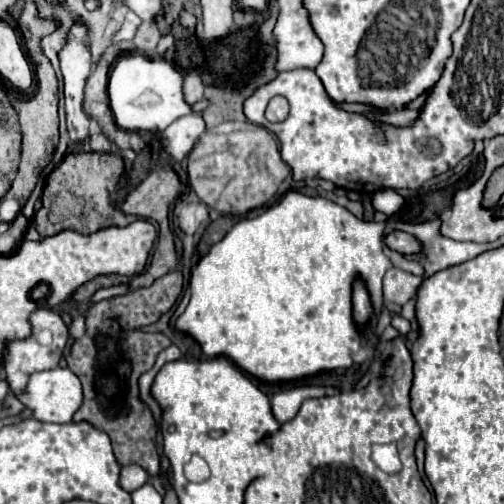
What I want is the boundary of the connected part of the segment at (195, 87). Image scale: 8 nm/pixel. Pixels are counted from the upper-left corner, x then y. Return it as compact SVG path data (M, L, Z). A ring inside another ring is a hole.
M191 71L191 75L185 75L183 97L187 105L195 105L203 99L203 81L199 79L199 75L195 75L195 71Z

